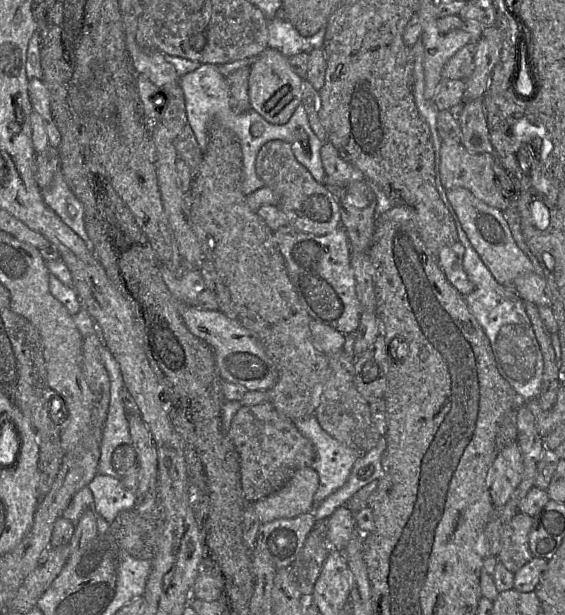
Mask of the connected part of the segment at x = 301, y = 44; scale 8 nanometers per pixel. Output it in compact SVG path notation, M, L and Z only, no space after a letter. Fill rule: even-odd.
M275 16L268 21L268 47L277 49L288 58L300 52L309 53L312 49L323 48L325 34L326 26L316 34L305 37L288 19Z

